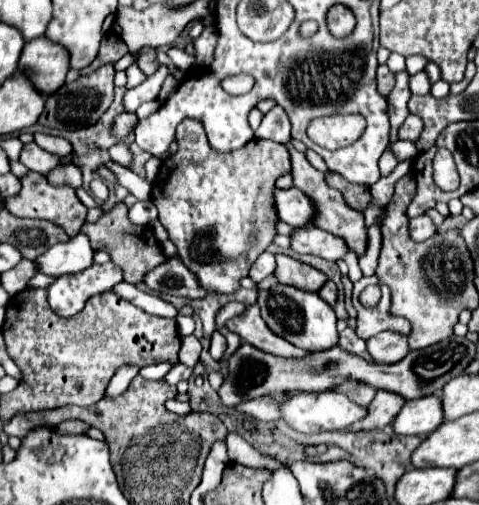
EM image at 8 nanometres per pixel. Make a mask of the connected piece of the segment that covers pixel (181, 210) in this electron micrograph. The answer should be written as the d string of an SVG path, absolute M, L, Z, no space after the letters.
M186 119L176 129L178 153L164 159L160 173L152 185L152 203L158 207L158 219L168 231L170 241L176 245L180 259L198 277L200 285L210 293L232 293L238 289L238 281L248 275L250 265L258 259L262 251L272 243L276 231L276 213L272 203L274 181L292 171L290 153L286 145L252 139L240 151L234 153L214 153L208 145L204 125L196 119Z

